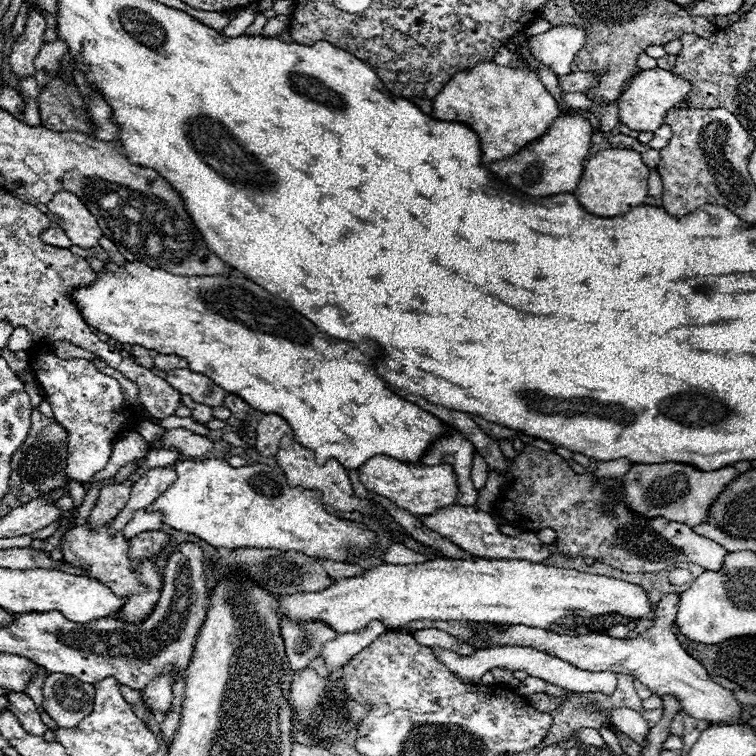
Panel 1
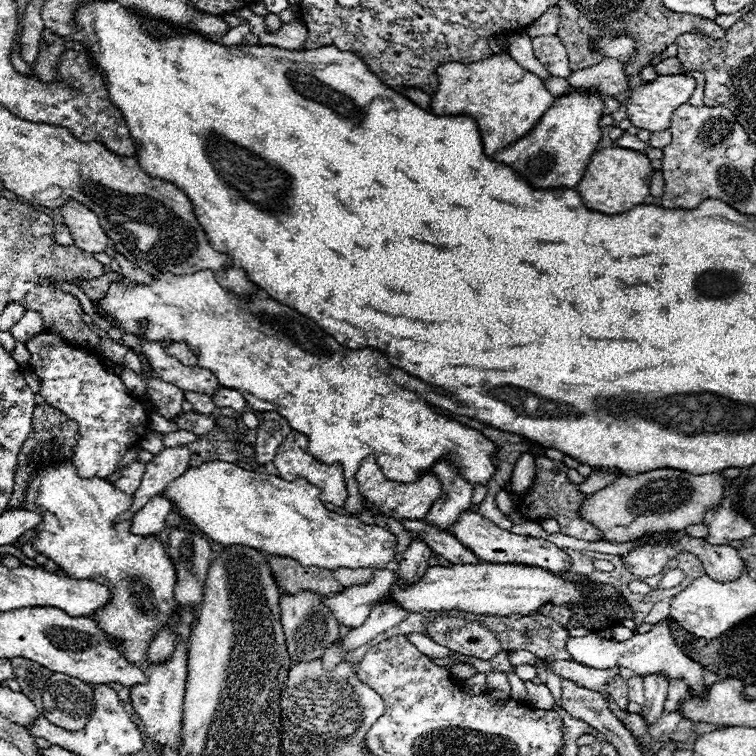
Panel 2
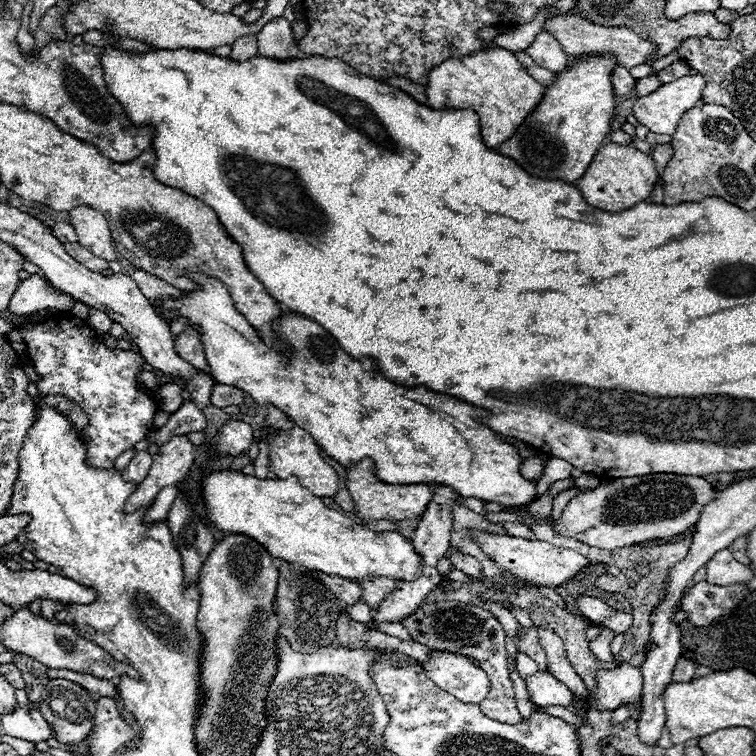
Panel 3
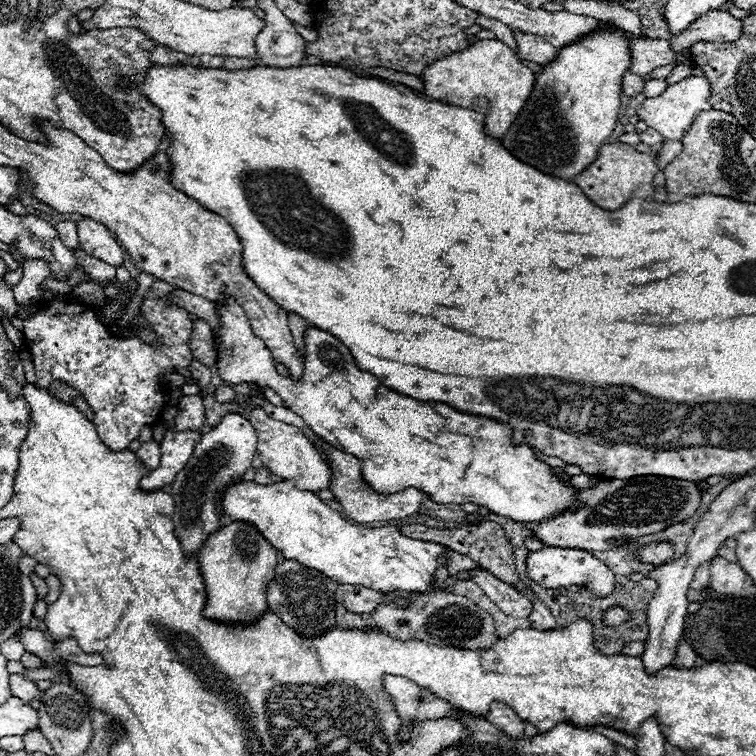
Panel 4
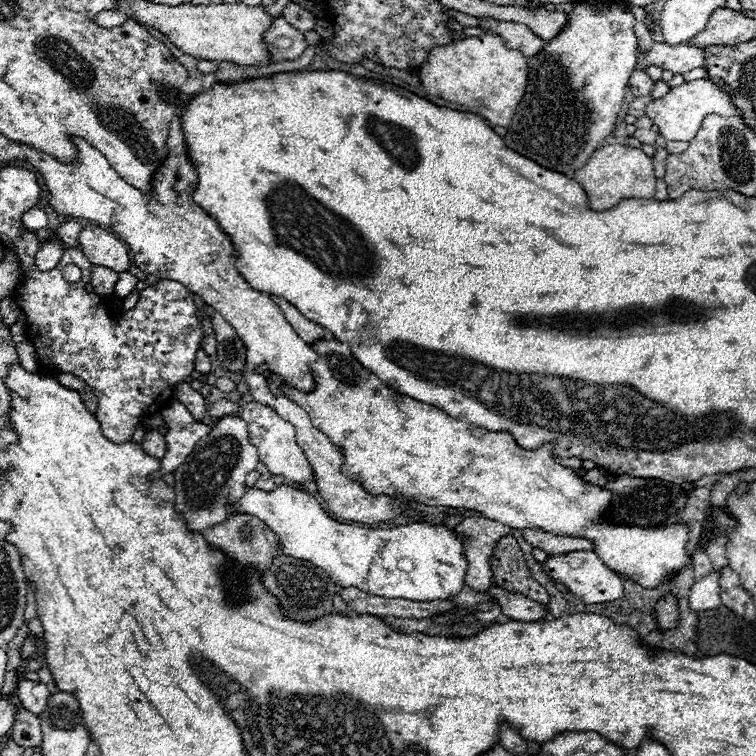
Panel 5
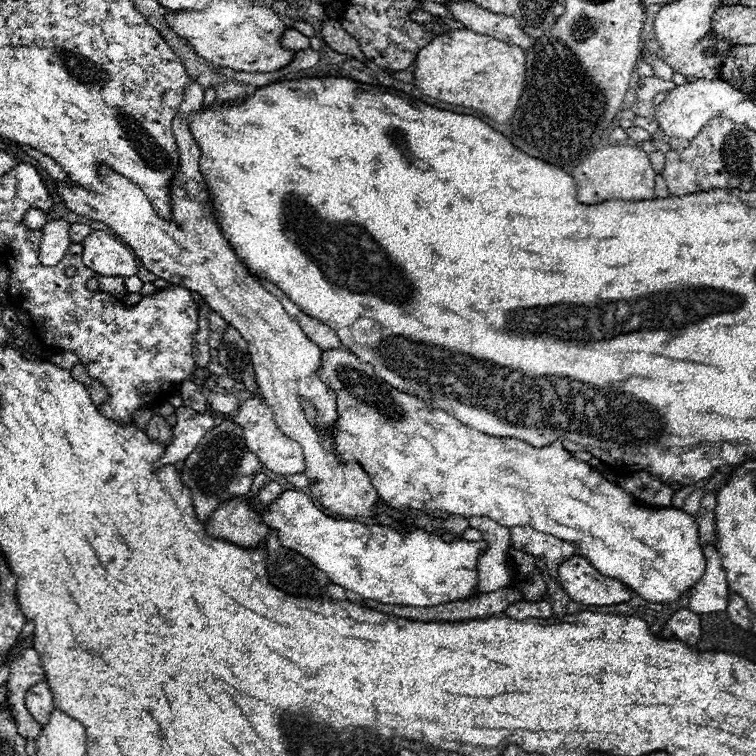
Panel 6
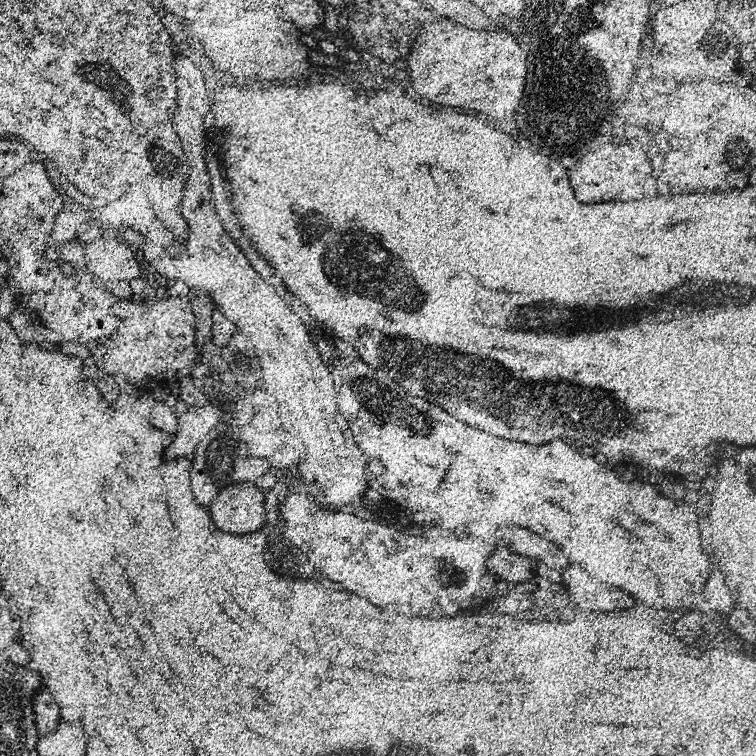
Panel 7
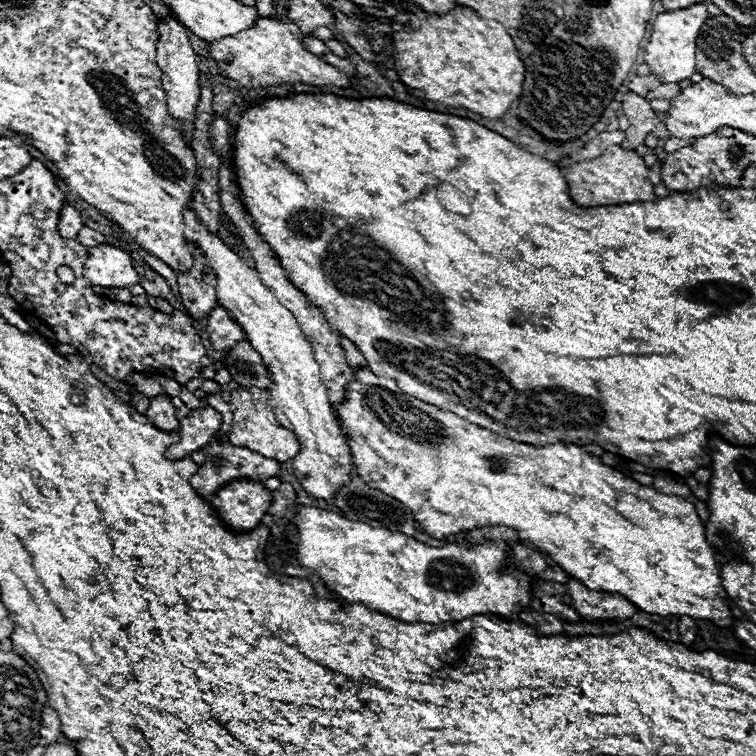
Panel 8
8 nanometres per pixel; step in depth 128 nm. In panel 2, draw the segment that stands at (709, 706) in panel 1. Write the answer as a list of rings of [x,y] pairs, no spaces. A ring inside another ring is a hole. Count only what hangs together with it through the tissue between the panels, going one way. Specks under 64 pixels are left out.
[[[662,620],[660,624],[656,624],[650,632],[646,634],[634,634],[630,640],[626,642],[616,642],[616,640],[600,640],[596,634],[590,634],[590,636],[582,636],[582,638],[570,638],[566,648],[568,652],[572,654],[572,658],[582,664],[582,666],[588,666],[588,668],[602,668],[602,670],[608,670],[608,668],[614,668],[614,666],[626,666],[630,670],[634,670],[636,674],[640,676],[646,676],[646,674],[664,674],[668,676],[670,680],[672,678],[684,678],[690,692],[692,694],[702,694],[704,692],[704,684],[702,684],[702,666],[694,660],[690,660],[674,642],[672,634],[670,634],[670,628],[668,628],[670,620]]]

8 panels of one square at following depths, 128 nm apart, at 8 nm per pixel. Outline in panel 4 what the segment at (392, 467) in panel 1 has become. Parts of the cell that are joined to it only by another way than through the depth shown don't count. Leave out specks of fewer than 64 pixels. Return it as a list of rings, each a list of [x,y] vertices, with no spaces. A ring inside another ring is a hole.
[[[322,440],[322,450],[328,456],[328,466],[330,466],[330,472],[332,472],[332,482],[330,482],[328,490],[332,492],[334,500],[344,508],[344,514],[350,520],[354,520],[358,524],[370,524],[370,522],[382,522],[382,520],[412,516],[418,510],[418,506],[424,498],[424,494],[420,490],[406,488],[406,490],[400,490],[396,494],[376,494],[364,484],[362,474],[360,474],[360,460],[358,458],[328,446],[324,440]]]

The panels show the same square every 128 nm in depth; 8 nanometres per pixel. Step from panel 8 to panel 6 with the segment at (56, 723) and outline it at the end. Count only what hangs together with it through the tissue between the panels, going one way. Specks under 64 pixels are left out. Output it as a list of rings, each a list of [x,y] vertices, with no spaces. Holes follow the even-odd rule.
[[[38,682],[26,692],[26,708],[40,726],[48,724],[50,714],[54,710],[54,702],[52,702],[52,692],[46,682]]]

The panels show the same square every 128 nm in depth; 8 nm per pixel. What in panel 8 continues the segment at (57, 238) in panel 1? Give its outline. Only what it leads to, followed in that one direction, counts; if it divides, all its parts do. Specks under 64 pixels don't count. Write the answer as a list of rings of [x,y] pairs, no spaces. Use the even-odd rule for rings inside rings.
[[[84,226],[80,230],[80,234],[78,234],[78,242],[84,244],[84,246],[96,246],[96,244],[104,244],[106,236],[96,232],[96,230],[92,230],[92,228],[88,228],[88,226]]]

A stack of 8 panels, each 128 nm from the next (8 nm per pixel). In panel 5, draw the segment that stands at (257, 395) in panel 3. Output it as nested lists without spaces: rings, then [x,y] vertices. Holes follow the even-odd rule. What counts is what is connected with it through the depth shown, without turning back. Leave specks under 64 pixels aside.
[[[320,340],[312,344],[312,348],[320,354],[318,362],[310,366],[312,376],[316,380],[314,392],[304,394],[288,386],[282,386],[282,392],[300,408],[304,408],[312,420],[312,426],[324,432],[330,438],[330,442],[342,452],[344,456],[342,472],[350,478],[358,478],[370,494],[386,494],[392,498],[402,496],[408,502],[426,504],[426,506],[476,510],[484,518],[492,518],[496,522],[502,522],[518,530],[540,528],[556,536],[588,538],[594,544],[596,556],[612,572],[624,574],[632,582],[644,588],[656,588],[668,582],[674,574],[680,574],[682,568],[686,568],[686,564],[690,564],[690,556],[686,552],[686,542],[688,542],[686,524],[656,526],[656,528],[614,524],[608,518],[612,492],[604,490],[602,486],[592,486],[584,482],[576,470],[558,464],[554,456],[554,444],[544,444],[536,450],[524,450],[516,444],[516,440],[508,432],[488,432],[484,428],[476,428],[468,422],[448,416],[446,412],[442,412],[432,404],[424,404],[410,396],[398,394],[388,386],[384,386],[376,374],[362,368],[360,362],[352,356],[348,344],[344,342]]]

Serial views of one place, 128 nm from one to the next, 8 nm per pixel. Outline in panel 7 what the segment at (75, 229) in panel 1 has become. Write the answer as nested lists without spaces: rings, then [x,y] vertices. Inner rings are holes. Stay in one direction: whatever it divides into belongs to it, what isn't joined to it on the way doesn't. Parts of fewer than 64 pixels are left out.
[[[100,236],[88,242],[84,262],[90,274],[106,282],[128,282],[138,276],[138,262],[132,250],[112,236]]]

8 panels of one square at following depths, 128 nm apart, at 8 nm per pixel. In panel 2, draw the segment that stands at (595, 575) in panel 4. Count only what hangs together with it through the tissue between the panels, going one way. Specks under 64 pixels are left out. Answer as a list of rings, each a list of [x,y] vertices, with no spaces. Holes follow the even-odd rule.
[[[462,512],[456,524],[452,526],[450,534],[456,536],[462,544],[466,544],[466,548],[472,550],[476,556],[480,556],[480,560],[484,562],[494,562],[494,564],[510,562],[510,564],[520,564],[520,566],[538,566],[556,574],[564,574],[572,566],[570,556],[562,548],[554,546],[552,542],[542,540],[542,538],[518,536],[508,530],[502,530],[490,520],[486,520],[484,516],[480,516],[478,512]]]

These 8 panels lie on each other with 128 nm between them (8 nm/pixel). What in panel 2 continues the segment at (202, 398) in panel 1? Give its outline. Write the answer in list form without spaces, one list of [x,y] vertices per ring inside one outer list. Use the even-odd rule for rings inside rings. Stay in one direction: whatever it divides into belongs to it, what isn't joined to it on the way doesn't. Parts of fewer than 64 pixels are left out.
[[[140,336],[138,340],[140,340],[146,360],[152,366],[154,376],[162,378],[164,382],[176,384],[180,390],[204,392],[208,396],[214,394],[218,380],[214,378],[214,374],[210,370],[198,368],[198,366],[184,366],[182,362],[178,362],[176,358],[172,358],[164,352],[162,342],[150,342],[144,336]]]

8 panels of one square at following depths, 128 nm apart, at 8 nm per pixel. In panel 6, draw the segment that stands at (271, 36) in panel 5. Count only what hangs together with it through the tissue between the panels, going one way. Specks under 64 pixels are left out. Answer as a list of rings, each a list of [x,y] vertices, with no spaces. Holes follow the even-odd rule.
[[[288,28],[282,36],[282,46],[284,48],[292,48],[294,52],[300,52],[304,48],[310,48],[310,38],[306,38],[304,34],[300,34],[294,28]]]

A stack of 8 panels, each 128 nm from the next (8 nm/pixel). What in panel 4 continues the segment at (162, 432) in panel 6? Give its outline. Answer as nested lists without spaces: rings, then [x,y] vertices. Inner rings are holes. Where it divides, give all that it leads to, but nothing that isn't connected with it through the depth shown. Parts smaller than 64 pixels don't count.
[[[148,440],[142,442],[142,446],[136,450],[136,456],[148,466],[148,468],[156,468],[160,464],[160,442],[156,440]]]

